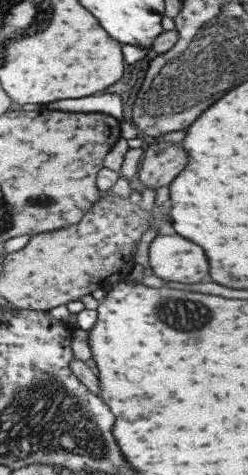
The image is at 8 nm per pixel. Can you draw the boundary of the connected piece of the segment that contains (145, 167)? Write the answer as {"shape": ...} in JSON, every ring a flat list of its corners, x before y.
{"shape":[[156,141,143,150,136,177,143,188,155,190,167,185,185,163,187,155,183,149,166,141]]}

